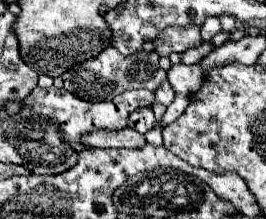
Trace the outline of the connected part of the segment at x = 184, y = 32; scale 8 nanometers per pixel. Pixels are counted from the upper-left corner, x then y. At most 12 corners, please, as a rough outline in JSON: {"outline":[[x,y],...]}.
{"outline":[[196,25],[168,27],[154,41],[162,55],[200,45]]}

